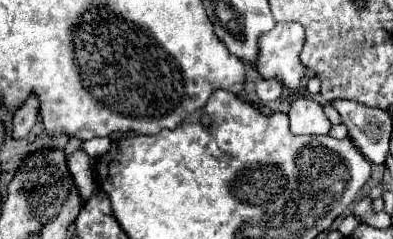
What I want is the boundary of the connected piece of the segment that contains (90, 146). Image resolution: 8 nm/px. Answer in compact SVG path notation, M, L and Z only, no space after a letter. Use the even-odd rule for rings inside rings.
M93 138L93 140L85 140L81 144L81 148L91 154L91 158L99 158L99 154L103 154L103 150L109 150L111 140L109 138Z

